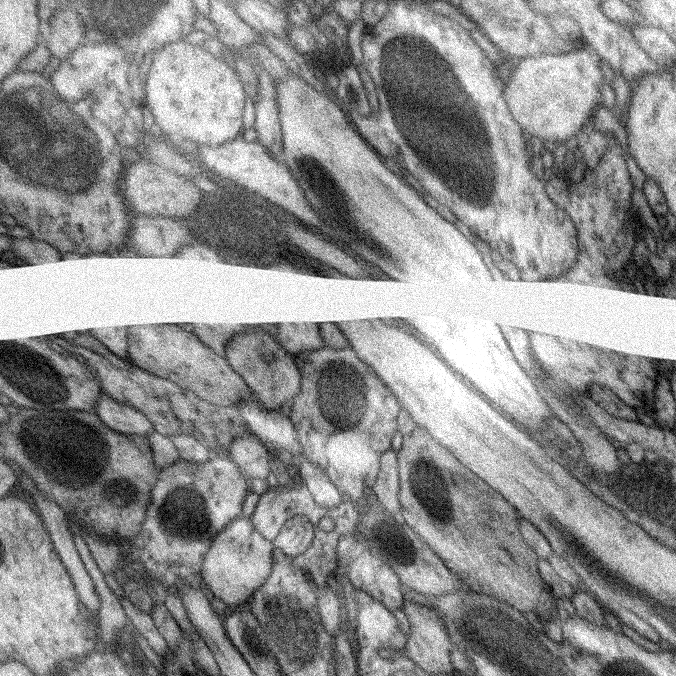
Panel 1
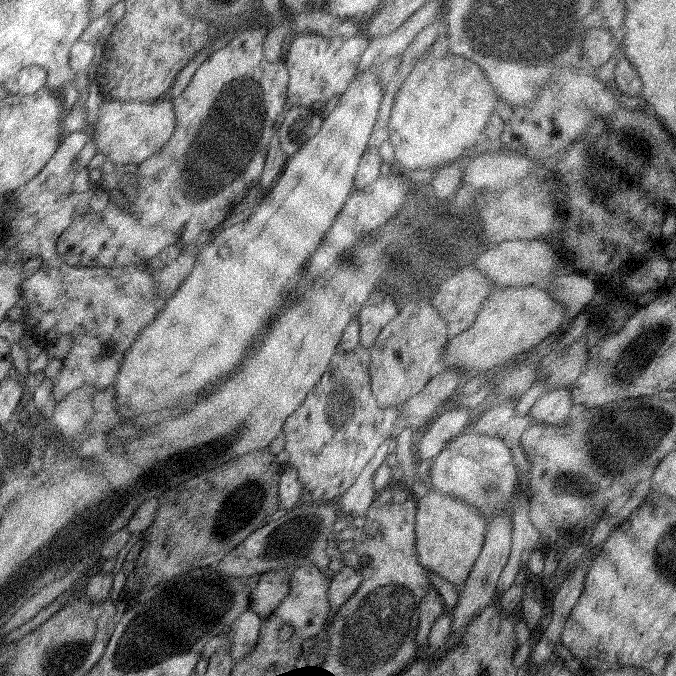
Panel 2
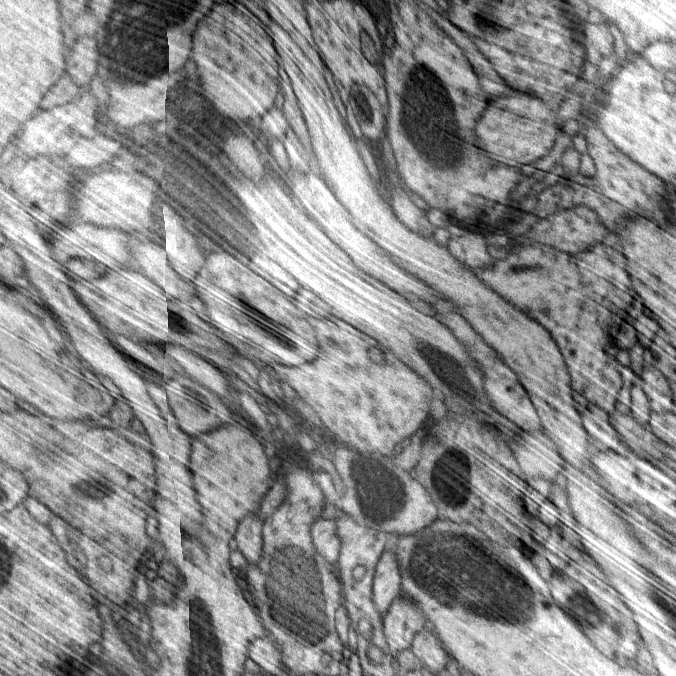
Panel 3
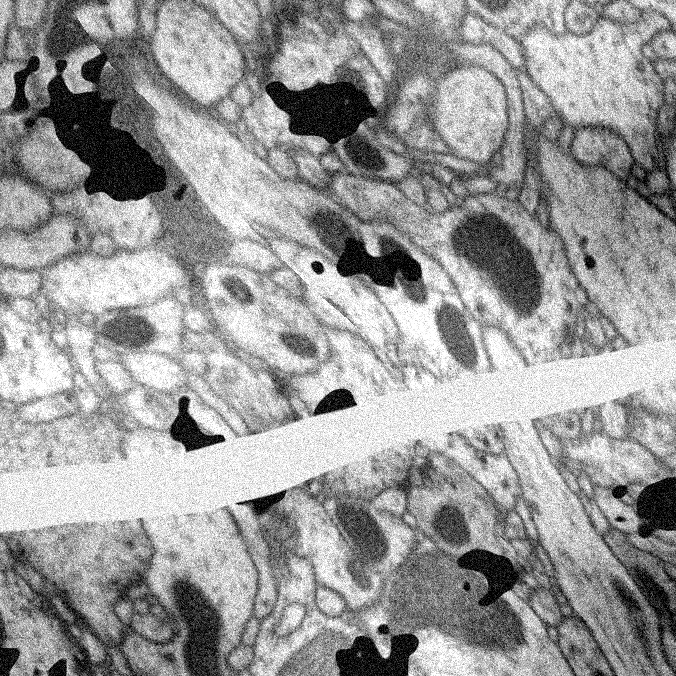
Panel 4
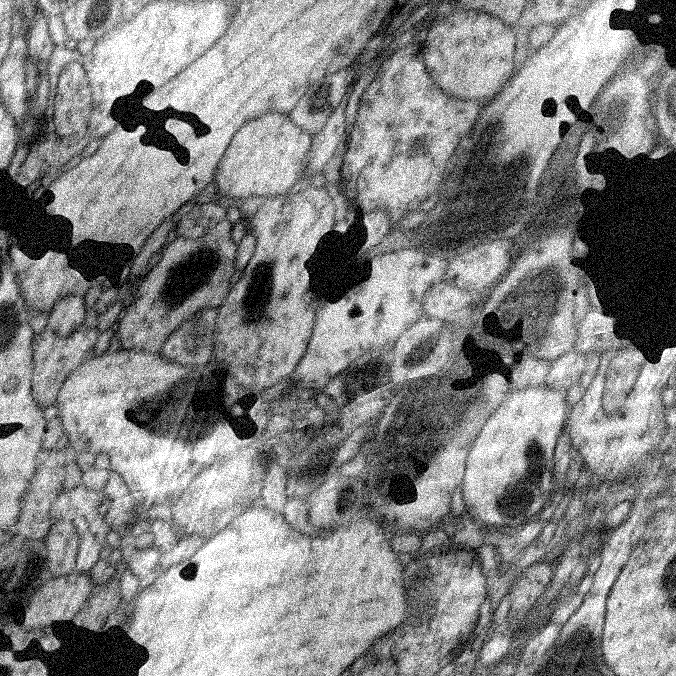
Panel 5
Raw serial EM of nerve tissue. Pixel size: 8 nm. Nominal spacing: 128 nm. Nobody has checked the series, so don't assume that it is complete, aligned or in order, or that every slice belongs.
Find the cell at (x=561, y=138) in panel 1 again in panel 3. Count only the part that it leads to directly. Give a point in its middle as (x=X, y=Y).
(x=518, y=130)

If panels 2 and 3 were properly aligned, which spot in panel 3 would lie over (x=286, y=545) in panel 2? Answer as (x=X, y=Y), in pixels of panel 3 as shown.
(x=396, y=510)

